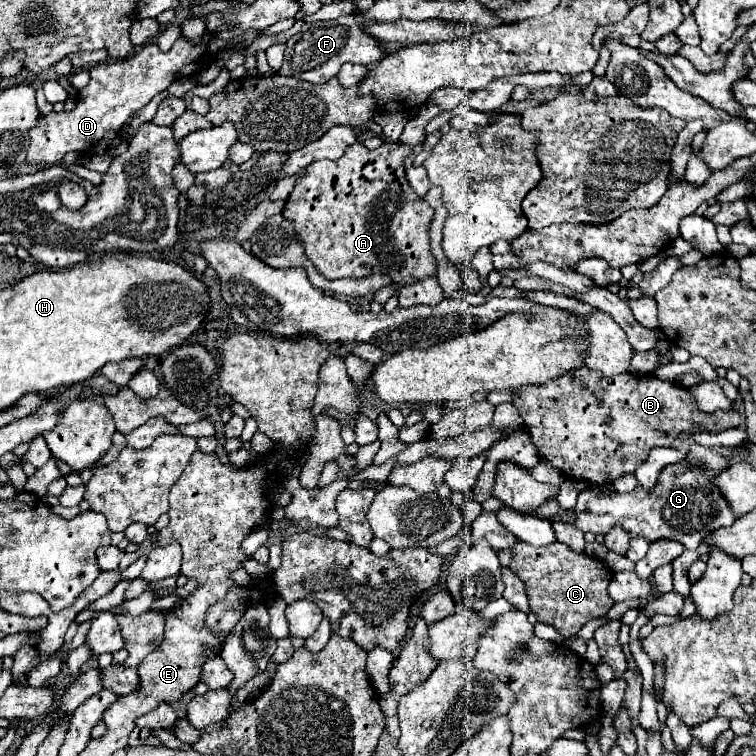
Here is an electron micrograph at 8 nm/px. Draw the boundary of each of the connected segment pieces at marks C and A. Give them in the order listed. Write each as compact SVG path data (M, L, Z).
M518 541L512 549L512 571L522 579L528 593L528 603L538 621L554 625L564 637L574 637L580 627L596 617L604 617L614 605L606 587L612 573L606 569L604 561L592 559L584 553L572 551L564 543L550 543L544 547L534 547L530 543Z
M358 141L354 147L346 147L346 155L336 161L322 159L310 163L304 175L296 179L294 191L284 207L284 217L294 223L298 239L306 245L306 255L320 275L326 279L360 279L384 273L400 285L412 285L428 275L436 275L436 261L430 253L428 237L434 209L424 199L418 199L406 181L402 161L410 151L402 143L382 143L378 149L366 149Z

